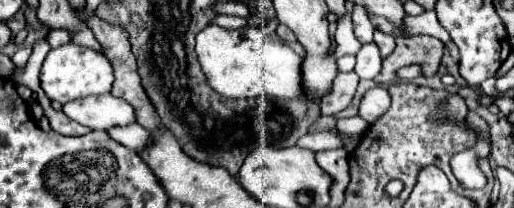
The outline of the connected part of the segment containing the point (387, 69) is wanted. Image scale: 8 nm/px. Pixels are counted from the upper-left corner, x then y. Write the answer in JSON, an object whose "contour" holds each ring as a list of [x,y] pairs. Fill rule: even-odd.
{"contour":[[[413,36],[413,38],[397,38],[395,50],[383,58],[381,72],[375,76],[379,84],[391,84],[397,78],[397,70],[403,66],[417,64],[421,66],[421,74],[431,78],[437,74],[445,44],[433,36]]]}

